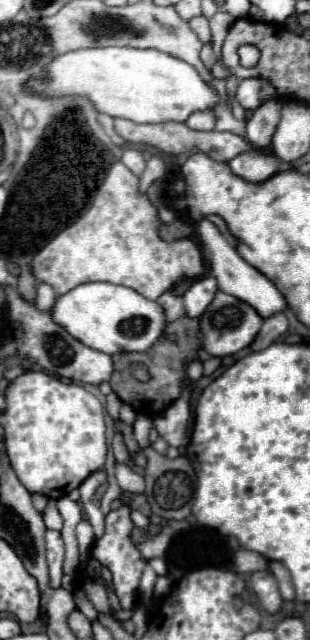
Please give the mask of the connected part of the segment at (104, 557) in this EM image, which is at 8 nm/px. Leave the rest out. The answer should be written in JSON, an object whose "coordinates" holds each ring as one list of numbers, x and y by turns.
{"coordinates":[[124,502,118,510,112,510,106,516,106,530,104,536,96,542,92,556,96,560,100,560,102,566,110,568,112,578,114,578,114,586,116,586,116,594,120,598,122,610,128,610,132,606,132,592,138,590,138,582,140,582,140,574,146,566,146,560,142,558,142,554,138,552,138,548,130,542,130,532,132,532,132,520,130,520,130,504]]}

